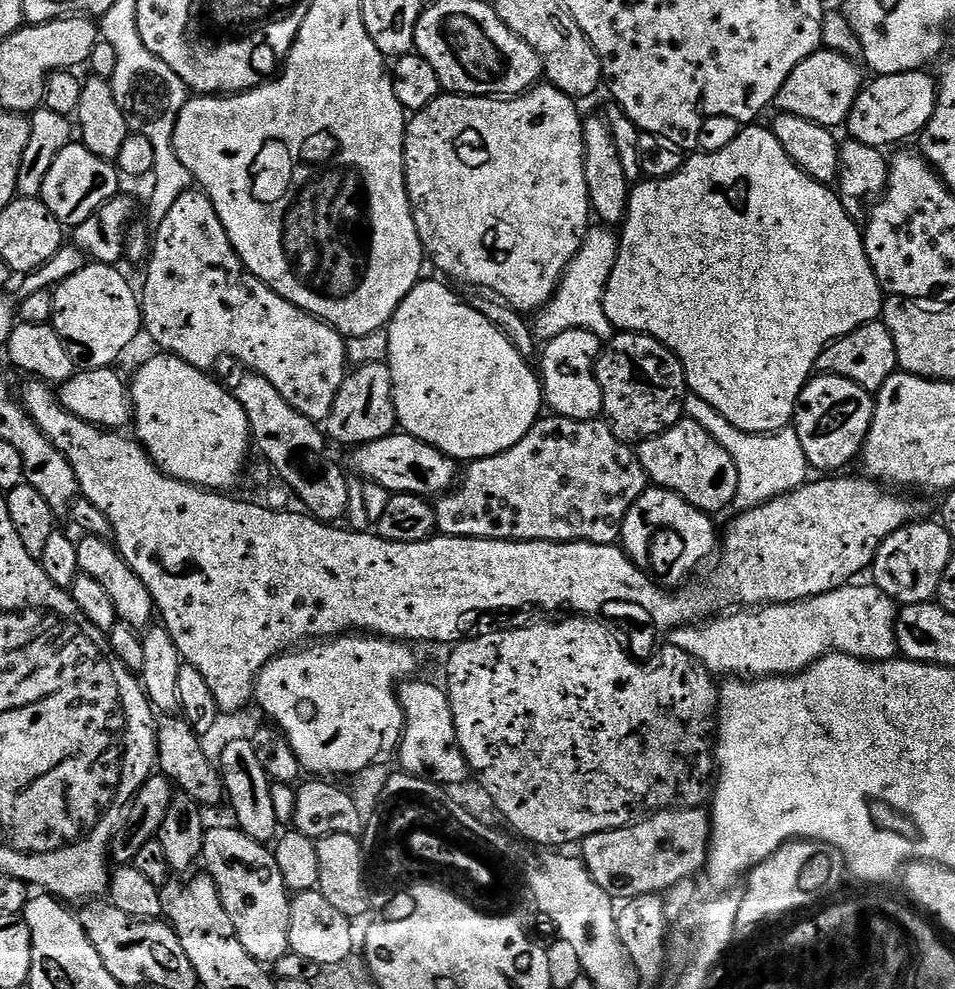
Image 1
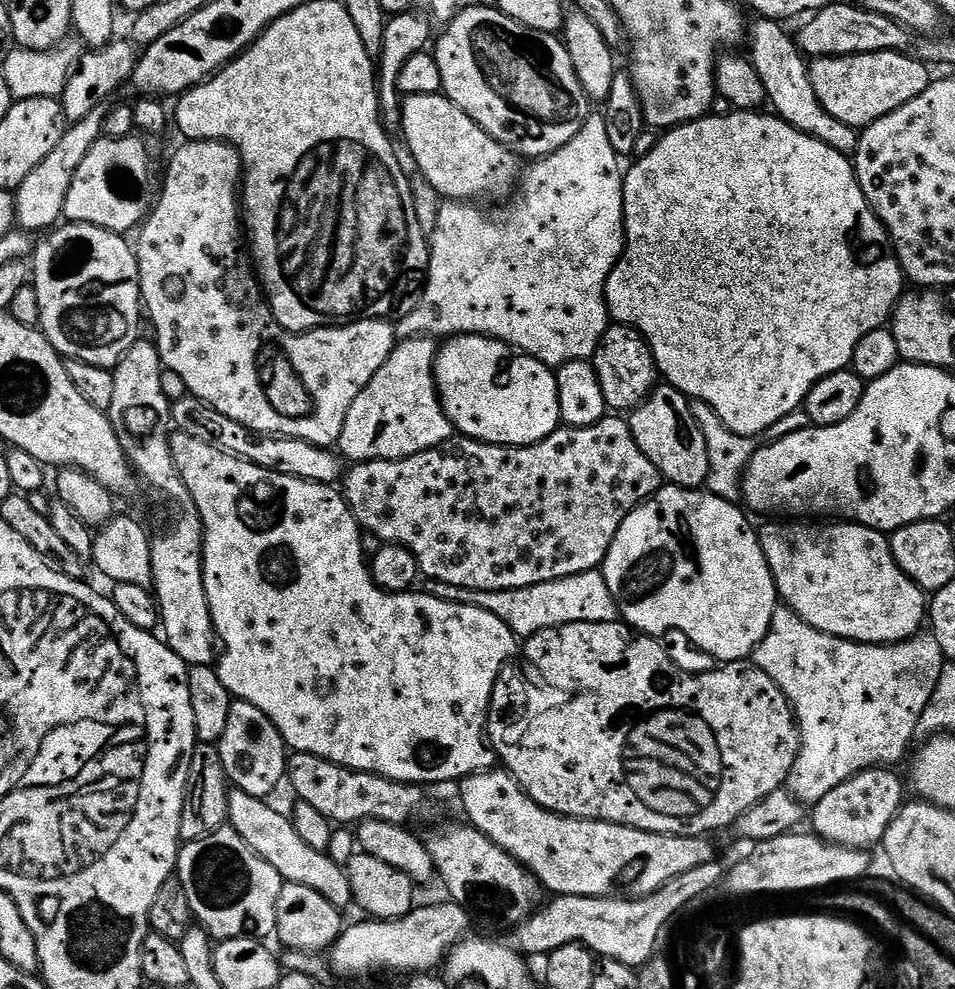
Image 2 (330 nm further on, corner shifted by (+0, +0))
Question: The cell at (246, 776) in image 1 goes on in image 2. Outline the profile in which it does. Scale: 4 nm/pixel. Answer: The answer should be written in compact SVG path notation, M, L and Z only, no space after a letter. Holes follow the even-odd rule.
M233 699L230 706L230 719L226 721L226 730L218 742L222 766L229 781L246 794L261 798L271 797L271 792L279 784L283 785L288 770L289 749L282 734L258 706L245 700Z

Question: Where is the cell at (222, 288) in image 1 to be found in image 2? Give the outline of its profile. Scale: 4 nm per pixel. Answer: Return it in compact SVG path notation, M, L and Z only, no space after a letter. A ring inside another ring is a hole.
M190 140L181 145L168 164L164 189L161 192L159 189L158 199L139 229L140 245L137 243L134 248L140 267L142 304L147 319L148 316L152 319L152 328L156 331L154 343L160 352L161 365L167 371L178 374L178 378L186 382L191 395L252 431L276 437L293 436L316 444L319 448L331 449L339 445L342 426L346 426L346 414L350 414L354 398L362 394L370 378L378 374L398 343L395 327L384 318L365 318L343 326L325 326L289 335L286 355L312 395L314 411L309 416L298 418L286 418L278 414L267 401L261 384L258 361L264 335L268 332L268 324L273 323L273 318L266 293L246 247L242 200L238 195L242 184L240 156L232 145L223 144L220 140Z

